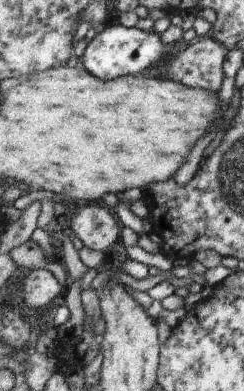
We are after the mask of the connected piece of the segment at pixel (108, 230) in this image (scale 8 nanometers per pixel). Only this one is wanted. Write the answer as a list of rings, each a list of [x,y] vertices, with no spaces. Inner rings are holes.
[[[83,205],[71,217],[71,235],[81,239],[83,247],[101,251],[107,249],[119,237],[119,223],[113,215],[97,205]]]

